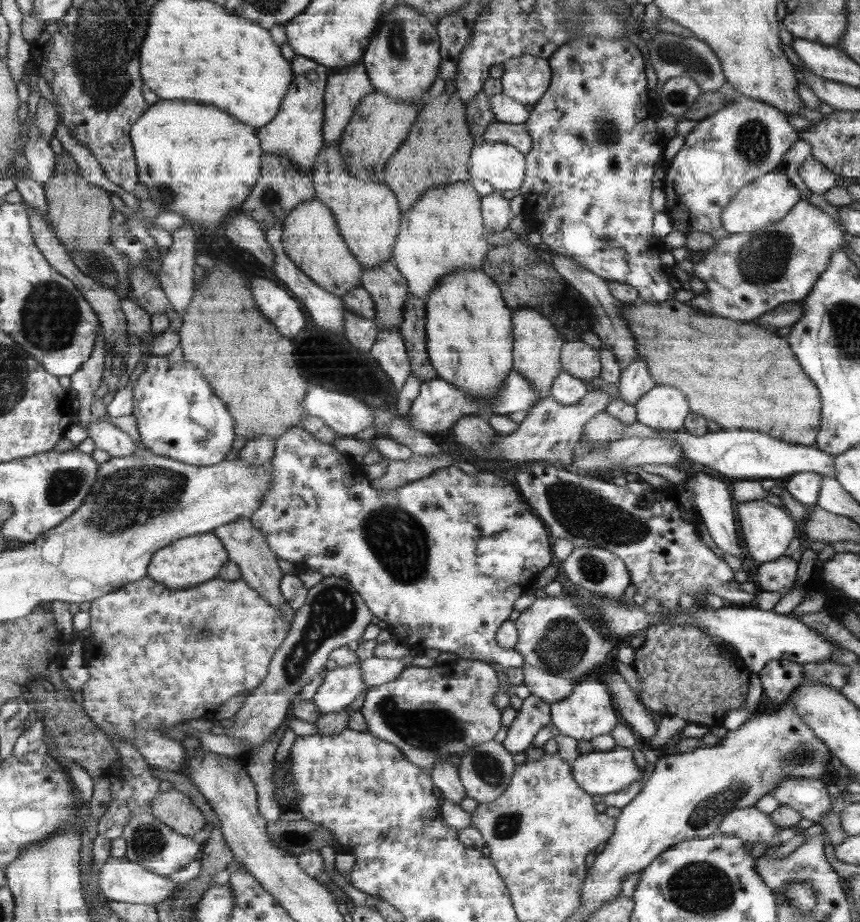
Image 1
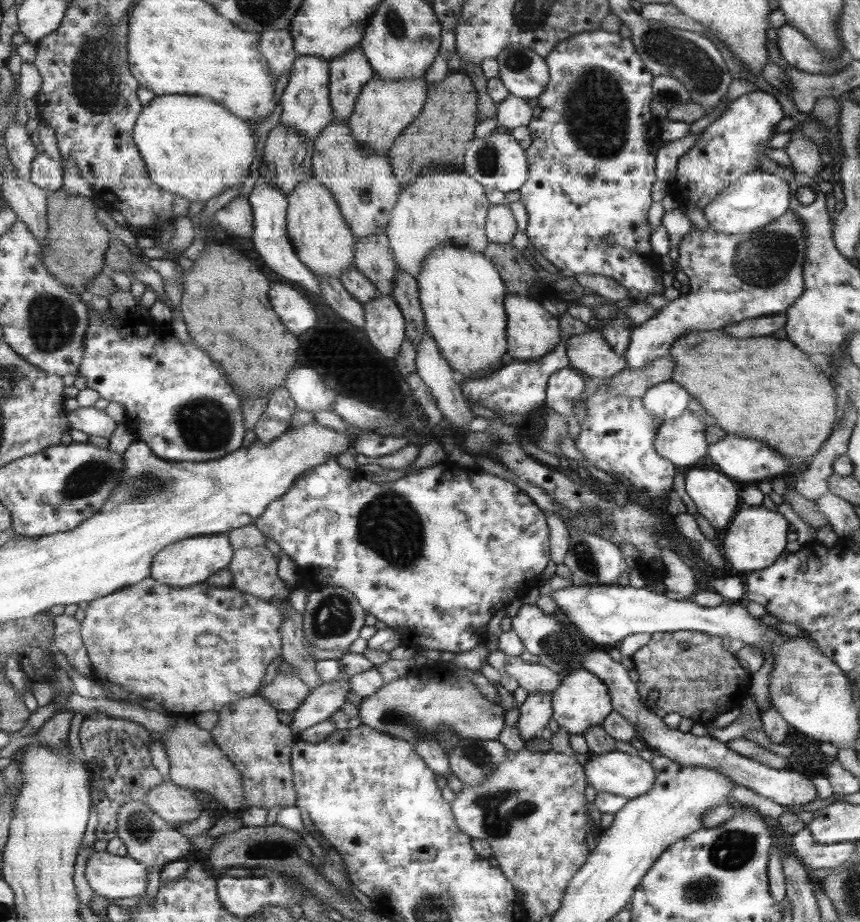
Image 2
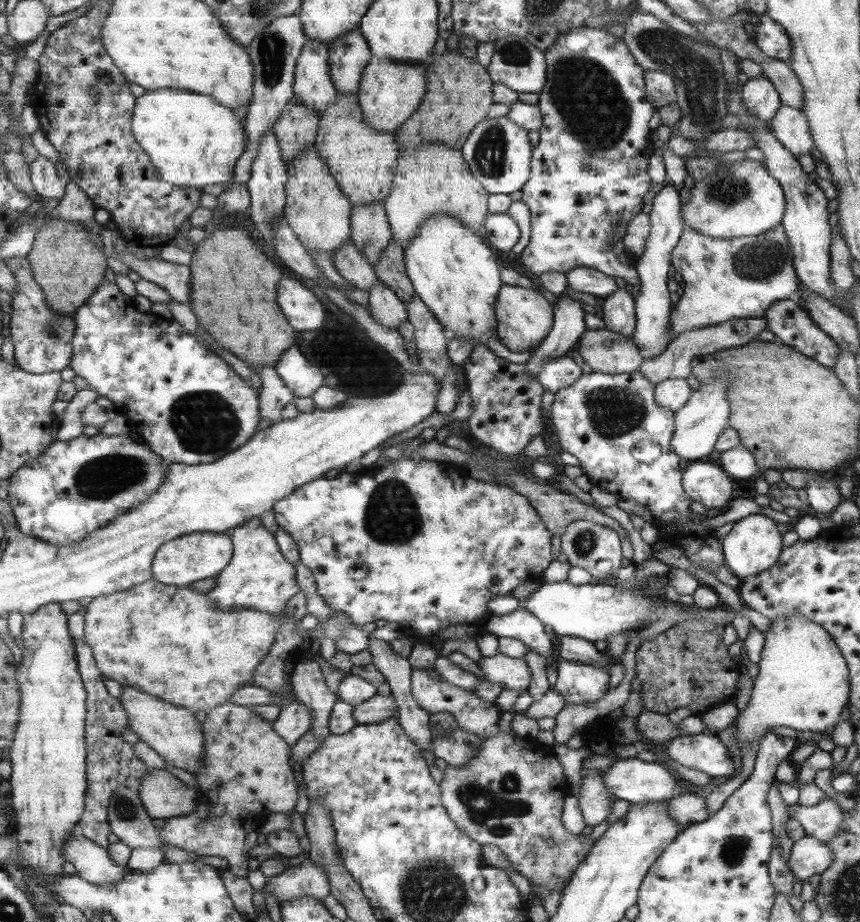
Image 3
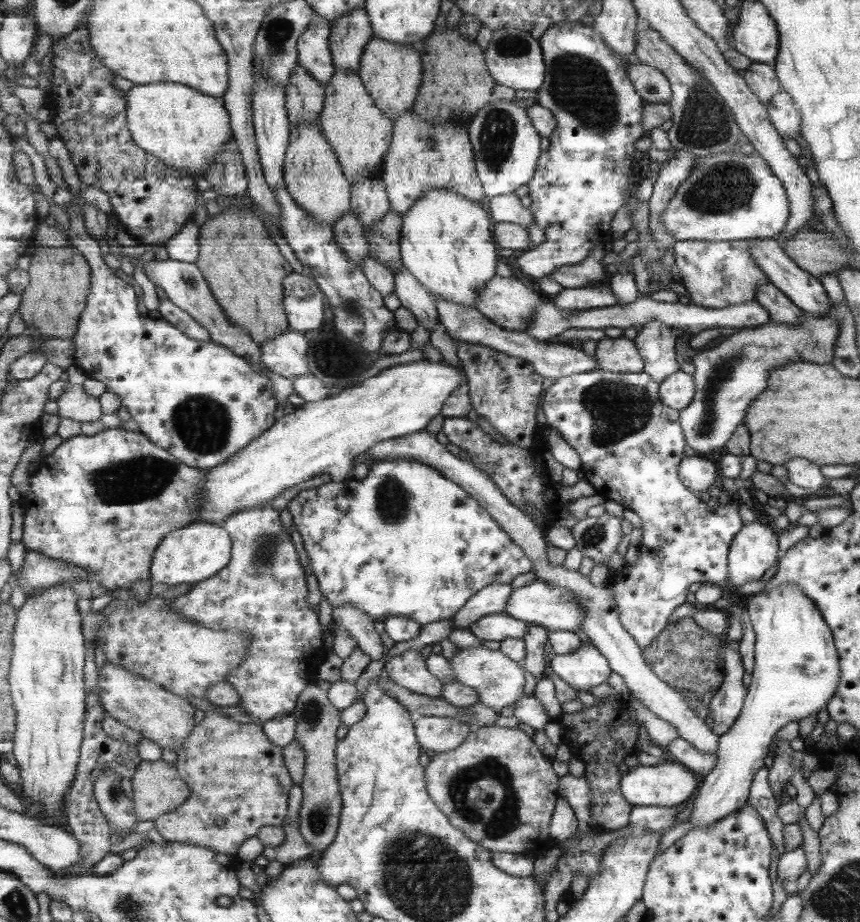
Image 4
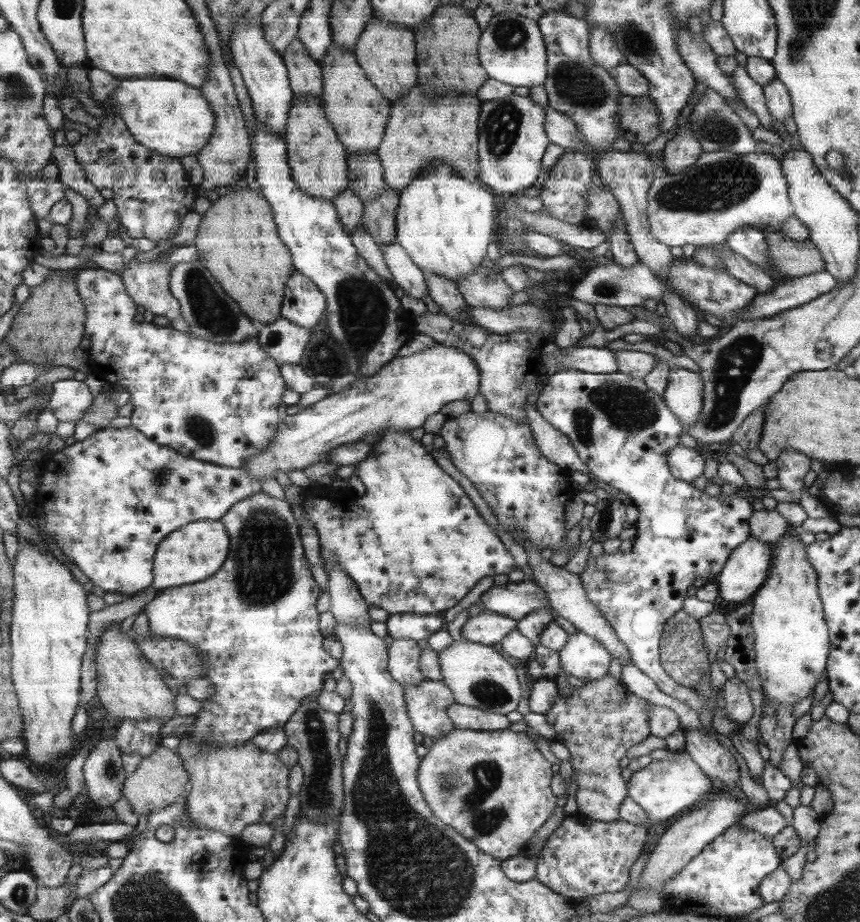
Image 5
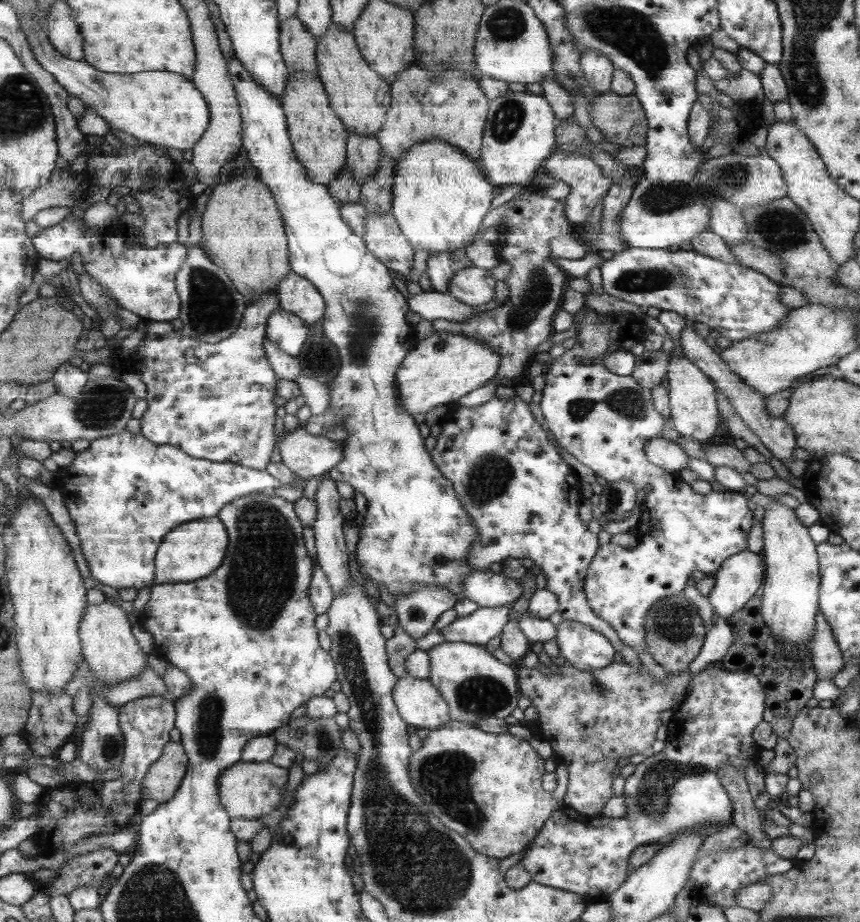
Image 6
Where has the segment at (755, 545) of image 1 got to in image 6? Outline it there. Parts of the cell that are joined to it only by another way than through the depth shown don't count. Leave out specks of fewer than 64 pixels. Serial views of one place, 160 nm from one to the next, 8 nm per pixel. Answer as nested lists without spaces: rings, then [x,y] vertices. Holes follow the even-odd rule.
[[[742,550],[723,562],[716,570],[714,585],[708,596],[716,617],[727,618],[743,608],[764,582],[763,560],[759,553]]]

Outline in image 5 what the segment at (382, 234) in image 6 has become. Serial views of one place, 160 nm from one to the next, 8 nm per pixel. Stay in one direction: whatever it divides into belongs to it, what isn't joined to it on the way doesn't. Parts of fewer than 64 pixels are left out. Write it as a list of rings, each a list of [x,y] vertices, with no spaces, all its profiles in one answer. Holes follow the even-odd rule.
[[[391,240],[391,243],[381,245],[381,252],[393,274],[394,286],[414,299],[424,301],[427,294],[430,294],[425,273],[413,263],[413,258],[409,257],[399,240]]]

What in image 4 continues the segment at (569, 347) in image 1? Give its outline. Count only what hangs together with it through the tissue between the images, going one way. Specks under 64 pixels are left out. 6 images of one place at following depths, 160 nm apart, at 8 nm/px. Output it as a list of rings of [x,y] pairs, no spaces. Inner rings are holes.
[[[624,336],[602,337],[595,343],[594,359],[601,370],[613,373],[642,372],[643,359],[639,356],[632,340]]]

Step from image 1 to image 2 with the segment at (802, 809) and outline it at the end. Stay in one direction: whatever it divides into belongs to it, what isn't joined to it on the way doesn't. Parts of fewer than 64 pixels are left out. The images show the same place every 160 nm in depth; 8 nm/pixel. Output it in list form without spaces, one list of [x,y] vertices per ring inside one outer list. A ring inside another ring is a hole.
[[[587,649],[578,658],[578,663],[582,668],[600,678],[600,681],[608,687],[608,693],[612,695],[613,710],[629,723],[633,723],[637,738],[640,738],[647,747],[654,750],[654,754],[665,756],[681,766],[689,767],[709,767],[718,770],[727,776],[735,786],[745,788],[761,795],[779,806],[799,806],[799,804],[809,804],[816,797],[815,786],[807,778],[803,778],[800,773],[791,771],[788,768],[773,769],[769,766],[761,765],[739,754],[735,754],[725,743],[719,743],[711,738],[692,736],[690,732],[681,733],[678,729],[669,730],[653,712],[641,704],[636,684],[627,675],[627,670],[619,662],[615,662],[606,651],[598,649]]]

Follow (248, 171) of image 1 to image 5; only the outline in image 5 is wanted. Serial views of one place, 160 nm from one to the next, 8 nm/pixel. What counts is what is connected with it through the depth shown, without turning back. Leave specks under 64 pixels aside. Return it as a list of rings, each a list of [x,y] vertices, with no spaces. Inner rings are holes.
[[[151,77],[125,78],[112,105],[135,138],[165,157],[197,156],[212,141],[217,117],[203,91],[179,80]]]

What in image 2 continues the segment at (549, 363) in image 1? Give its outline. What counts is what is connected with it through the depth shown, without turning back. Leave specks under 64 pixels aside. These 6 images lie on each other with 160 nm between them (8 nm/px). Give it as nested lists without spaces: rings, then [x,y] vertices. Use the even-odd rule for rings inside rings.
[[[509,296],[504,304],[505,314],[508,315],[508,353],[511,360],[537,360],[556,348],[561,340],[561,332],[555,317],[551,318],[537,302],[523,300],[523,296]]]

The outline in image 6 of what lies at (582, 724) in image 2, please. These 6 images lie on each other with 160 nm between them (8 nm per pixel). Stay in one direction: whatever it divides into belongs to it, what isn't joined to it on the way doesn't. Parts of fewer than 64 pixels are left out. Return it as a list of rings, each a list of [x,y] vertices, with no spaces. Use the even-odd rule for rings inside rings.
[[[564,619],[556,626],[561,656],[575,669],[591,671],[611,664],[615,652],[599,631],[584,623]]]

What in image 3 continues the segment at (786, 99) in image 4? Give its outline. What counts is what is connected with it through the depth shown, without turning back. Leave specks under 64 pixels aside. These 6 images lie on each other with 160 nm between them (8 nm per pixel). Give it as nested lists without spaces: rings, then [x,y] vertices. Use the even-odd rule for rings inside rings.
[[[782,104],[769,125],[772,135],[779,141],[779,144],[795,158],[808,154],[813,148],[809,125],[802,110]]]

